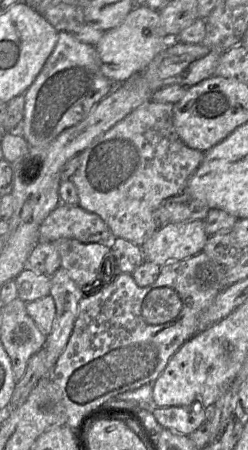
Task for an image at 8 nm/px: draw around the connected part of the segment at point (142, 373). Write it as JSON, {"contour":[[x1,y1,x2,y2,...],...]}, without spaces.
{"contour":[[201,251,190,258,168,262,161,266,158,278,149,286,138,286,131,274,120,272,112,282,96,292,86,294,79,302,77,318,68,343,51,370,51,379,62,393,63,404,66,411,66,424,70,428,73,428,78,424,85,413,104,404,108,399,111,399,118,394,135,390,145,384,153,383,163,372,169,360,179,348,197,333,197,322,201,313,213,302,216,296,227,287,226,268,226,266,217,263]]}

